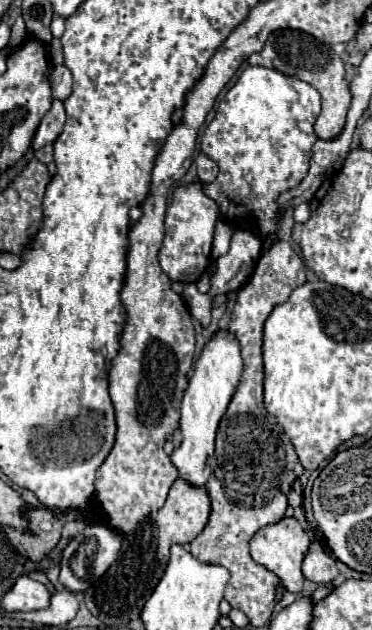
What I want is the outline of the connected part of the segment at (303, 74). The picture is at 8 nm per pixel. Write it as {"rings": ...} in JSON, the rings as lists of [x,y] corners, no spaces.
{"rings":[[[284,29],[284,31],[276,31],[268,37],[264,49],[260,53],[254,53],[248,59],[250,65],[264,65],[264,67],[272,67],[280,73],[292,75],[300,81],[310,83],[322,97],[322,111],[314,123],[314,131],[320,139],[332,139],[336,135],[340,135],[344,121],[346,121],[346,113],[350,107],[350,89],[348,83],[344,79],[344,63],[342,59],[332,51],[332,47],[328,47],[326,43],[318,41],[316,37],[302,33],[302,31],[294,31],[294,29]]]}

